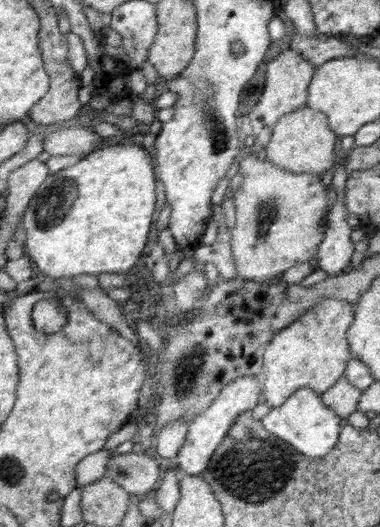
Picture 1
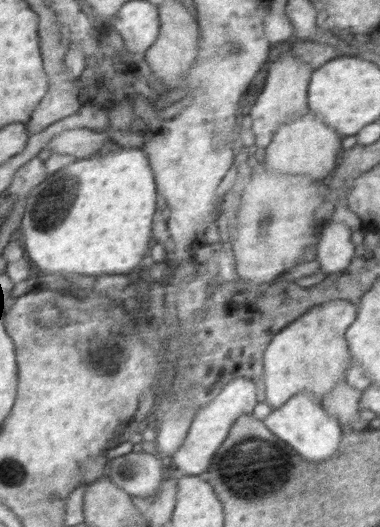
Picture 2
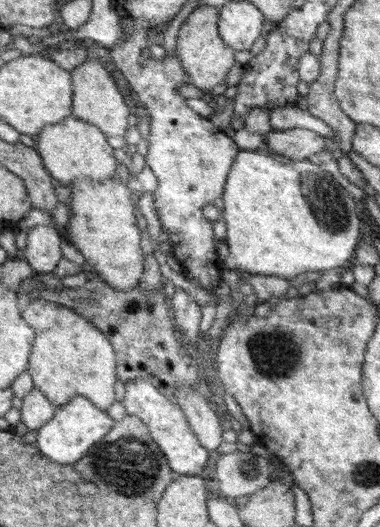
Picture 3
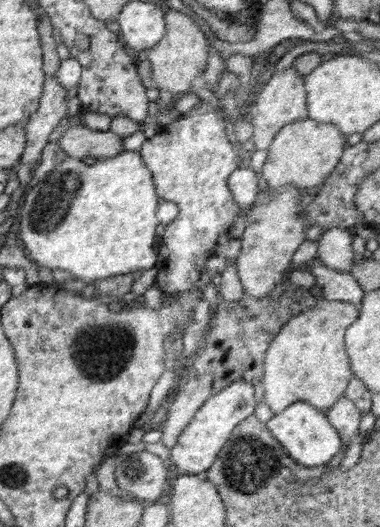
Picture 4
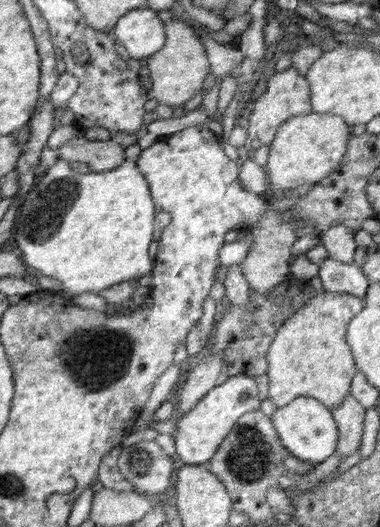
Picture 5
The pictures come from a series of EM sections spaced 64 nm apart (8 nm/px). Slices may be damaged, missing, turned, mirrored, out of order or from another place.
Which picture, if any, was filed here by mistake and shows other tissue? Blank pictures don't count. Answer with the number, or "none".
none

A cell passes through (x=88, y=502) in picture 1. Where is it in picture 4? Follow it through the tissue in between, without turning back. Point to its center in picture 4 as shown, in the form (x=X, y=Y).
(x=109, y=515)

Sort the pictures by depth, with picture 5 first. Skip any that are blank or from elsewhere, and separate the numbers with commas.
5, 4, 3, 2, 1

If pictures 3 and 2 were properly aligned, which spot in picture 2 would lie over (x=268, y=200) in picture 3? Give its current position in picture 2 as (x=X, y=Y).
(x=111, y=200)

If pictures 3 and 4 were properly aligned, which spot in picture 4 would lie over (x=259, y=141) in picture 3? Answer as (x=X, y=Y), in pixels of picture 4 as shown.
(x=120, y=141)

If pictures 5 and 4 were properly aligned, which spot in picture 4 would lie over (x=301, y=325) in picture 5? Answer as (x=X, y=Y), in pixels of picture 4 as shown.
(x=297, y=334)

